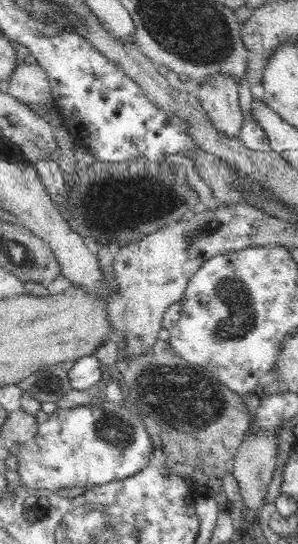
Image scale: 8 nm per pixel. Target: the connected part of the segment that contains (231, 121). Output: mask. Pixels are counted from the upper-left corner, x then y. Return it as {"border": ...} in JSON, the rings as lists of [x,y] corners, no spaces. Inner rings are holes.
{"border":[[[218,72],[204,81],[204,85],[196,87],[196,94],[205,113],[216,130],[239,136],[244,115],[240,110],[237,78]]]}

